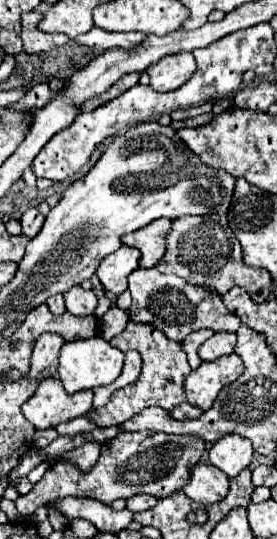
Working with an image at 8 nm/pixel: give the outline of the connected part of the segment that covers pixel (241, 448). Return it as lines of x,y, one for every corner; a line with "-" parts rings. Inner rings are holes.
227,435
213,443
209,449
209,463
221,469
229,479
237,477
245,467
249,467
253,457
251,441
239,435

